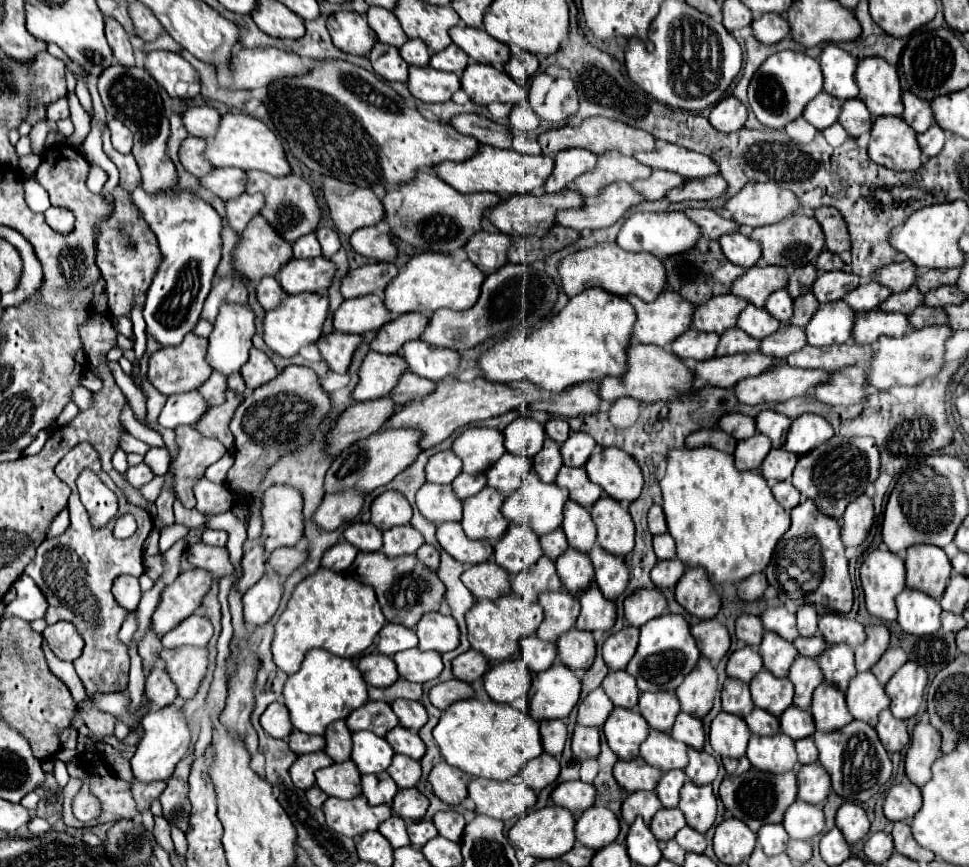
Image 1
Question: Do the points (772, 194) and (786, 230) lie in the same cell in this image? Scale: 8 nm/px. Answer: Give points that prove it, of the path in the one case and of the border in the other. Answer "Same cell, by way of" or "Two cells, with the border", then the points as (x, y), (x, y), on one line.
Two cells, with the border (749, 232), (757, 227), (780, 223), (783, 219), (796, 215), (803, 210)

